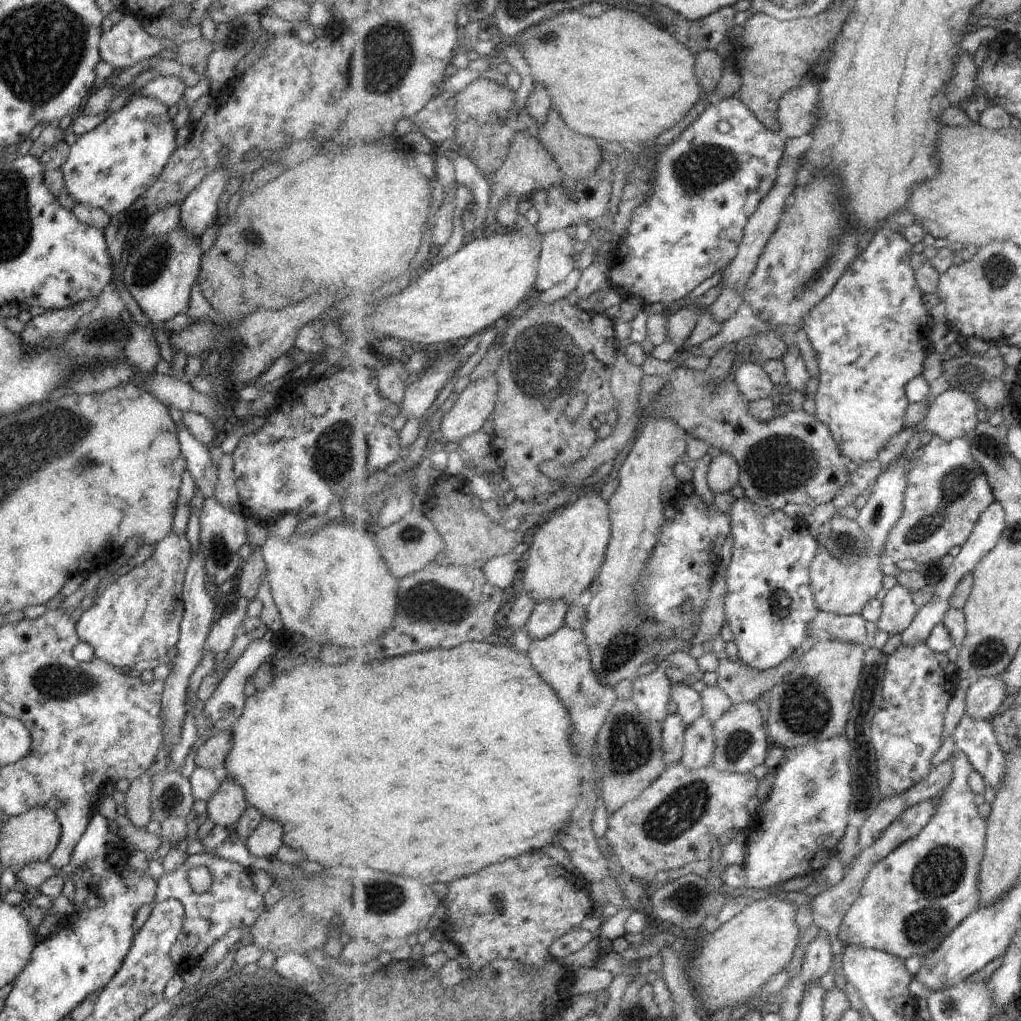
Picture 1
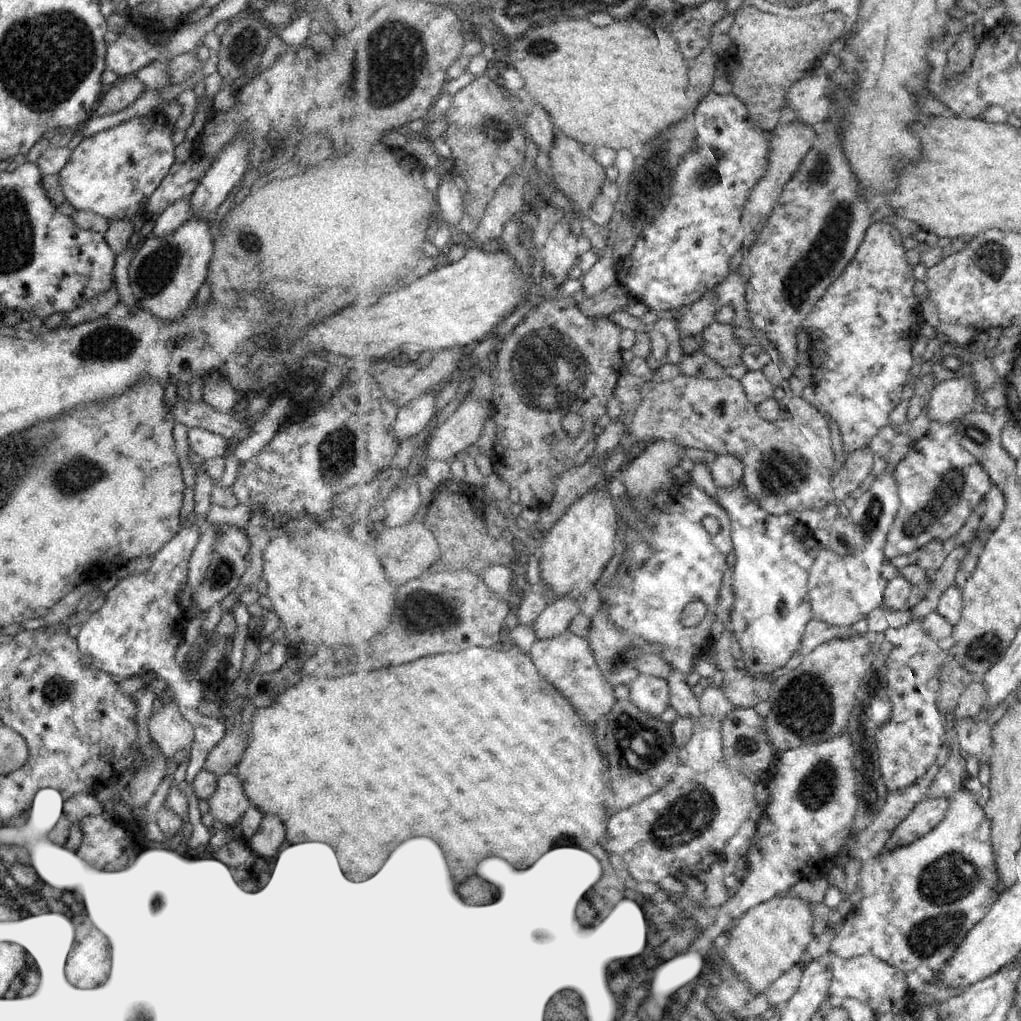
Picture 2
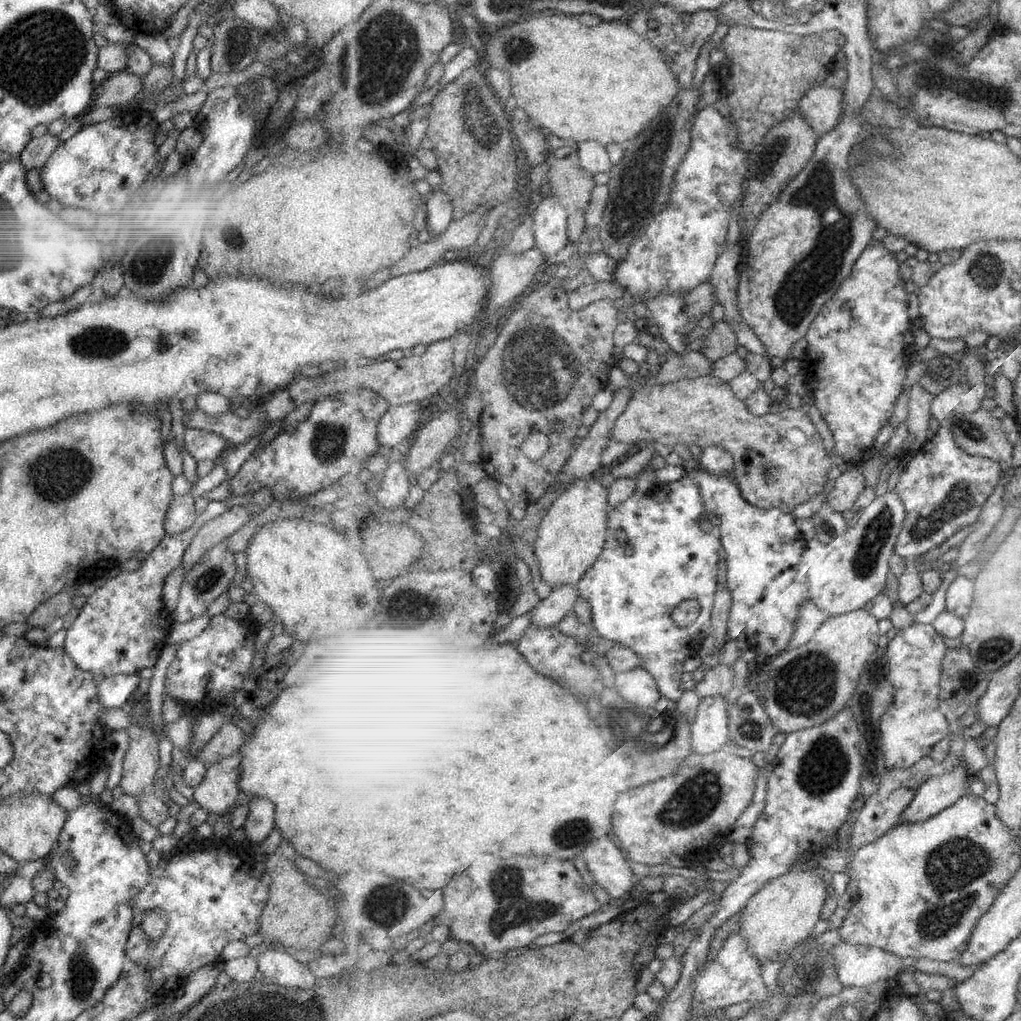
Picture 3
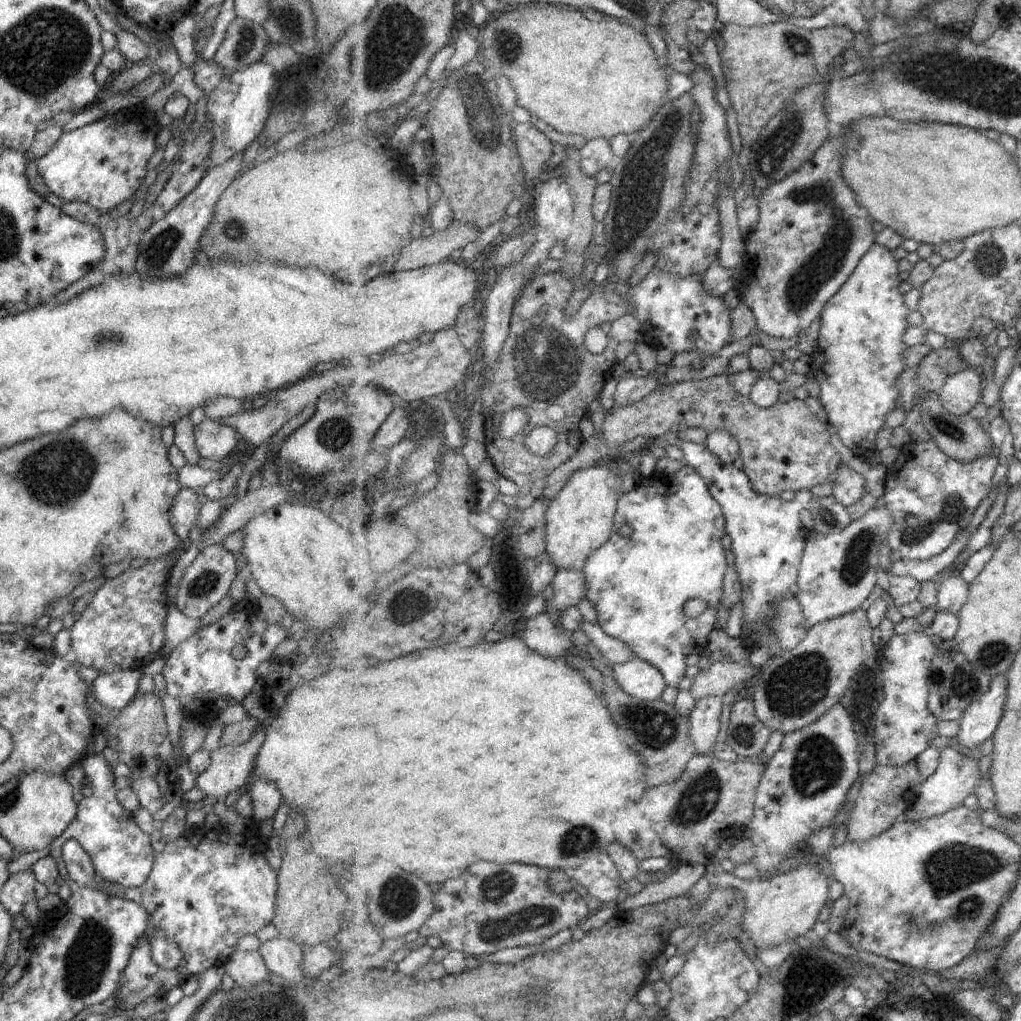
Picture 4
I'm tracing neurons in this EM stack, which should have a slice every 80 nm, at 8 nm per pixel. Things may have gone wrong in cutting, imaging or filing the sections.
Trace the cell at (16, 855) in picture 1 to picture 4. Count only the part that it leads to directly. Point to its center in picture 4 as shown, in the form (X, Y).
(30, 810)

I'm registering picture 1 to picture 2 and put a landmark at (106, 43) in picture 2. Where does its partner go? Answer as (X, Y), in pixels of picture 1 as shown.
(103, 35)

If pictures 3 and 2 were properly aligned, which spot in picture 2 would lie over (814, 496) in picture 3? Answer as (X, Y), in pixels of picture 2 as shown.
(823, 498)

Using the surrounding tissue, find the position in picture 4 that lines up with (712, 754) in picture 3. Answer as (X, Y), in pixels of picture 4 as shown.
(706, 760)

